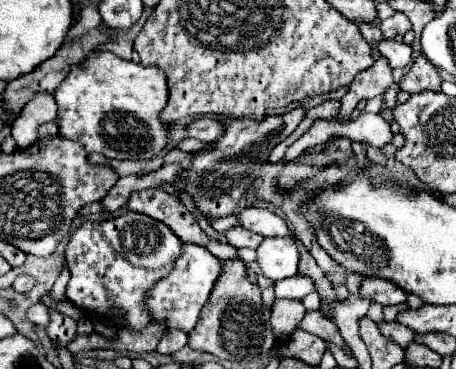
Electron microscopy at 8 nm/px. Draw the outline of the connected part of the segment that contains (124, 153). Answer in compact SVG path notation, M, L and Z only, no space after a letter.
M109 51L91 53L83 65L73 67L69 77L65 77L65 81L55 91L61 137L79 141L87 153L101 153L109 159L133 159L133 161L147 161L171 143L169 125L161 121L161 111L165 109L169 97L167 77L161 69L125 61Z

